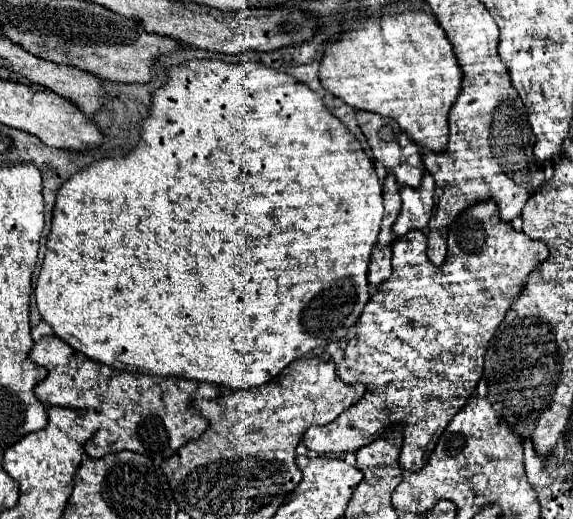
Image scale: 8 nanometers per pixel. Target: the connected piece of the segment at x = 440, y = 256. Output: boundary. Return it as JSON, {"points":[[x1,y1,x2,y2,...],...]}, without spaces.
{"points":[[428,241,428,259,434,267,440,267,446,259,446,241]]}

